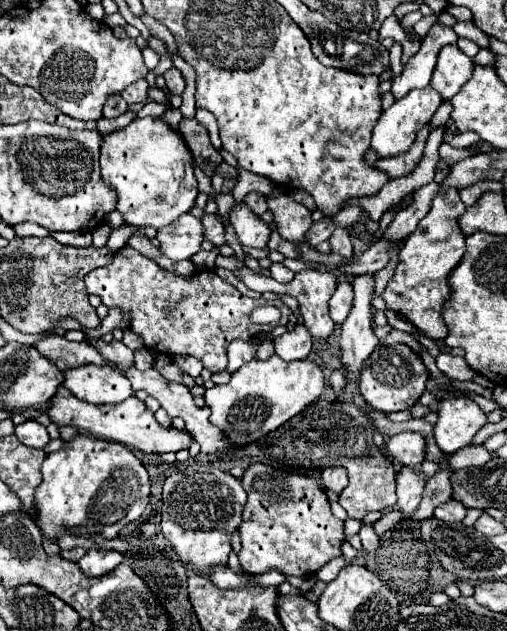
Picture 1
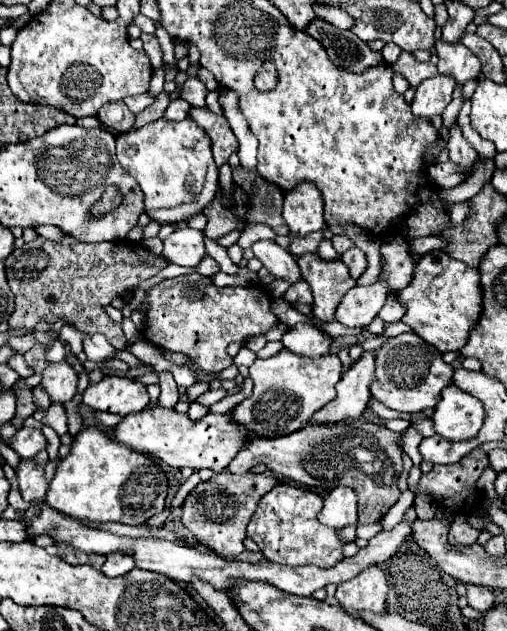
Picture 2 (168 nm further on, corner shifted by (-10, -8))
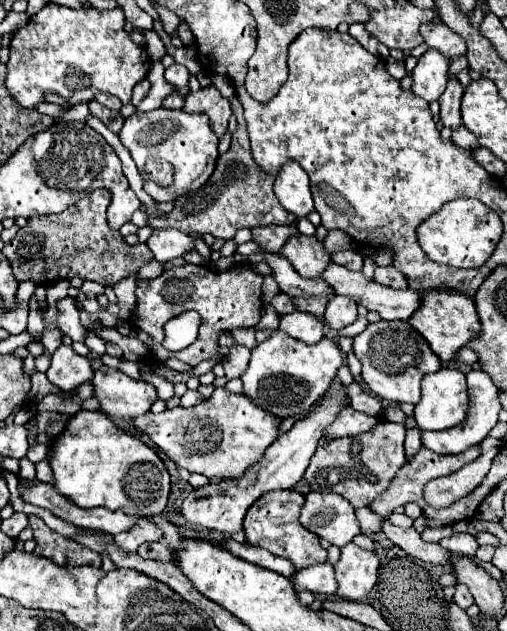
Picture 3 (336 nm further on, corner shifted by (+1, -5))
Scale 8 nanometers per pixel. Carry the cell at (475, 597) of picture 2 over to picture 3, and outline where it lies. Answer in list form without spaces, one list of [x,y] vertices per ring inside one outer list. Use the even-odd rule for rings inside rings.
[[[457,583],[455,587],[455,603],[461,607],[461,609],[467,609],[469,605],[473,605],[473,595],[469,593],[469,589],[461,583]]]

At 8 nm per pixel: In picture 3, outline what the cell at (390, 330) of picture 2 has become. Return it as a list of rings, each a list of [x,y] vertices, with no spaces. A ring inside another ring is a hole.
[[[277,293],[277,295],[271,299],[271,305],[275,307],[275,311],[277,311],[279,315],[287,315],[287,313],[297,311],[297,307],[293,305],[293,297],[291,297],[291,295],[285,295],[285,293]]]

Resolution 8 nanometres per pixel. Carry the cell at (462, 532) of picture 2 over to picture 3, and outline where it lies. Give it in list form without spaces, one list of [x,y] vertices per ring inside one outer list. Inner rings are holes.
[[[453,533],[449,537],[443,537],[439,541],[441,547],[445,547],[447,551],[455,553],[455,555],[475,555],[477,551],[477,543],[475,543],[475,537],[471,533]]]

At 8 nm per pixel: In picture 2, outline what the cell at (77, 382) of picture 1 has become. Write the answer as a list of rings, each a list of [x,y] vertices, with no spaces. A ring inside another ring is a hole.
[[[104,376],[98,384],[90,384],[84,392],[86,406],[100,410],[100,412],[114,412],[114,414],[132,414],[140,412],[150,404],[150,396],[146,386],[138,380],[118,378],[118,376]]]

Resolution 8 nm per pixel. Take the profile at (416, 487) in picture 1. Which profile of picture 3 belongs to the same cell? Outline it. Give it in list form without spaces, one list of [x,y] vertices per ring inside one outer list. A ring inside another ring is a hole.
[[[319,563],[313,567],[297,569],[295,575],[291,575],[291,581],[297,591],[313,591],[313,593],[323,593],[323,595],[333,595],[337,589],[335,581],[335,571],[331,563]]]

